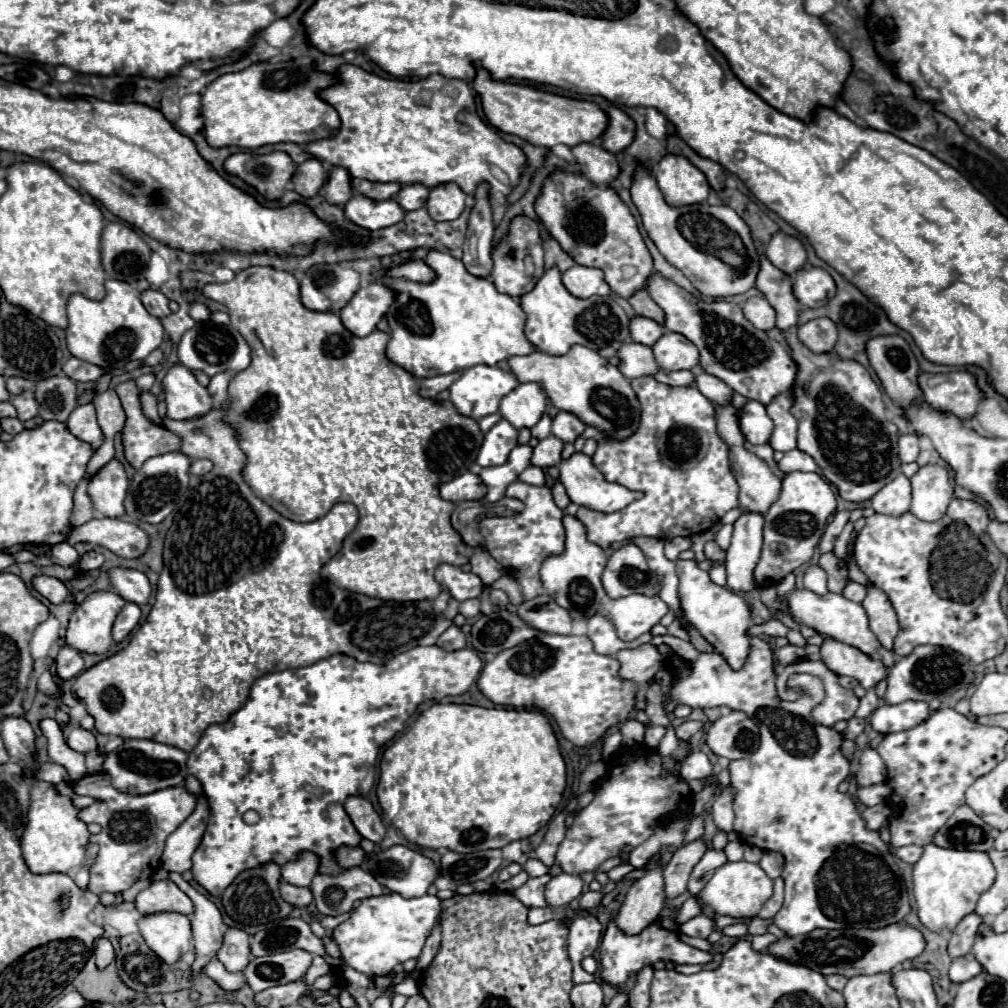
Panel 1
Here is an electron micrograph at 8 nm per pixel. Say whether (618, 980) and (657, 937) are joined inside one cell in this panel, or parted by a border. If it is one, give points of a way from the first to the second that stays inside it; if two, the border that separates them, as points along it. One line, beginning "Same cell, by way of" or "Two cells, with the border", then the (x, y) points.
Same cell, by way of (621, 970), (654, 946)

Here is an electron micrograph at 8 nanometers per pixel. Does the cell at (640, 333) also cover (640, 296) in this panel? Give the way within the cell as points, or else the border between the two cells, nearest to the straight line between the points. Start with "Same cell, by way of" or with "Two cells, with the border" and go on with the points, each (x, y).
Two cells, with the border (637, 315), (644, 316), (645, 318), (650, 318), (651, 320), (655, 320), (655, 322), (657, 322), (659, 326), (662, 326), (664, 329), (666, 329)

